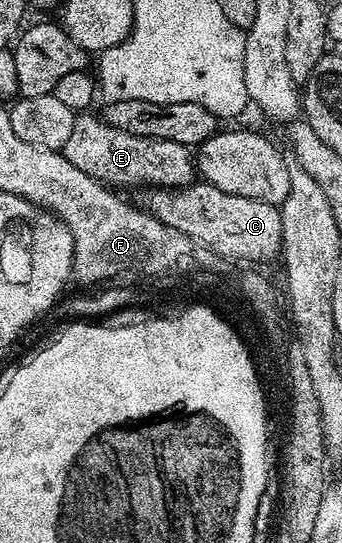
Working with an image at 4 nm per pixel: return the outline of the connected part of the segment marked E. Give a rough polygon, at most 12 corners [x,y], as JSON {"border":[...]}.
{"border":[[77,116],[63,150],[109,187],[183,189],[190,146]]}

